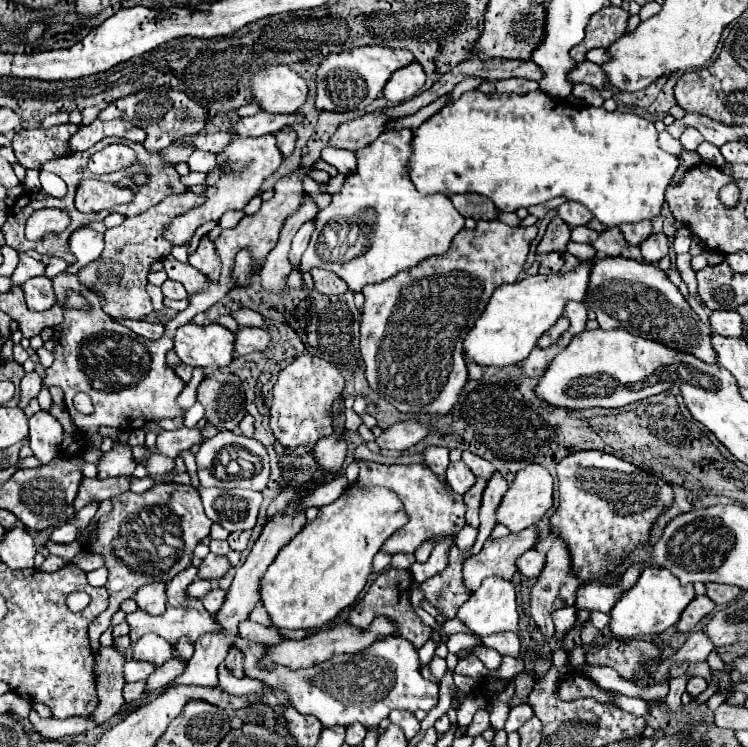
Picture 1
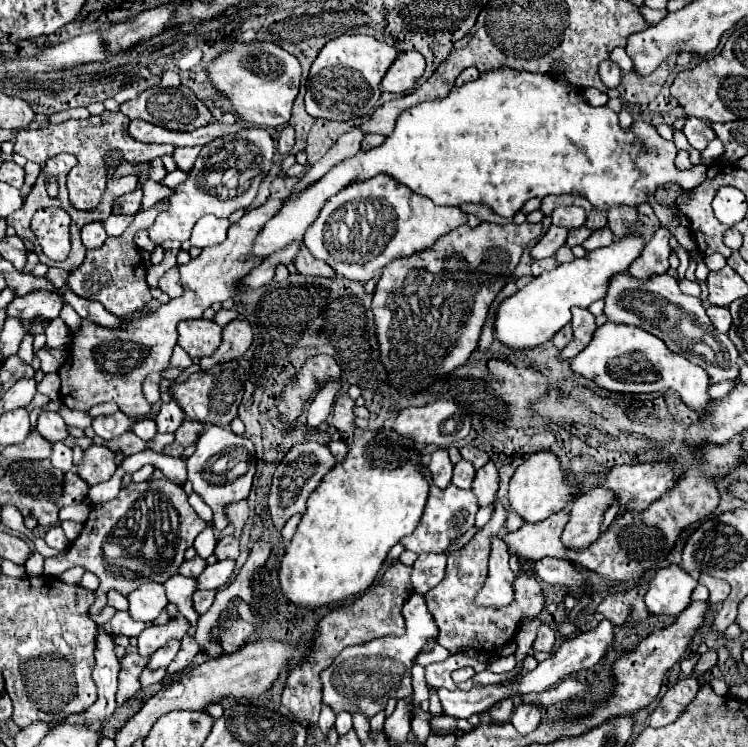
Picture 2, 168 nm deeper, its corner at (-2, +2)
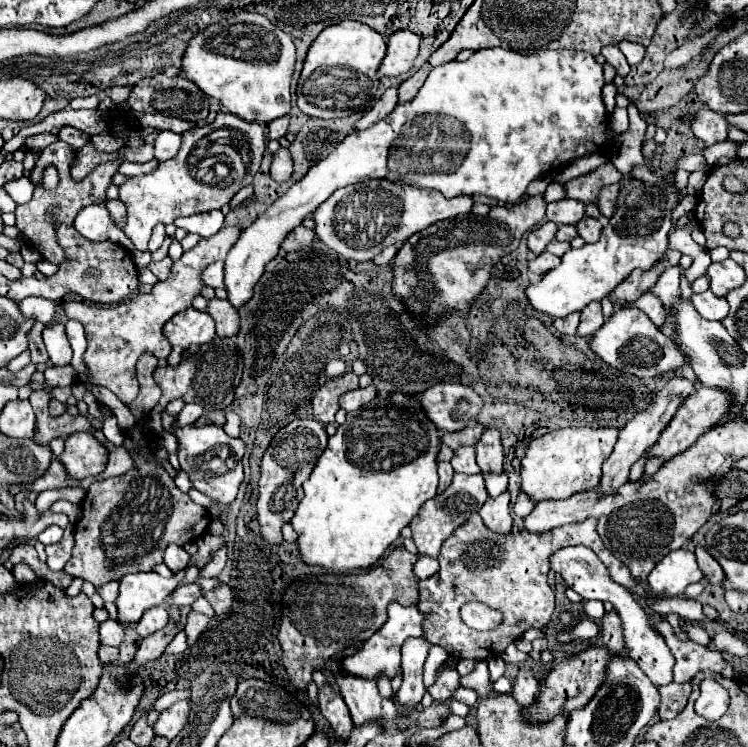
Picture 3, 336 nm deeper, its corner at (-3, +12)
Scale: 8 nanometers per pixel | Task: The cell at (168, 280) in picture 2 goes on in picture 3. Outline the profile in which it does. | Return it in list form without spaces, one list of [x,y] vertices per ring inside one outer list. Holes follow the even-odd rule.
[[[167,256],[167,258],[163,258],[161,262],[151,262],[151,264],[149,264],[149,270],[151,270],[159,280],[167,280],[167,276],[169,276],[169,272],[171,272],[171,266],[173,266],[173,260]]]

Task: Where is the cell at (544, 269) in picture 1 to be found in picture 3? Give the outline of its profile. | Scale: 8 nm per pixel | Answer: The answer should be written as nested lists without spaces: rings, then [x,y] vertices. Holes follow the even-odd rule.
[[[543,252],[543,254],[539,254],[535,260],[531,260],[529,262],[529,268],[535,272],[535,274],[545,274],[547,270],[551,270],[551,268],[555,268],[557,264],[559,264],[561,260],[557,258],[557,256],[553,256],[551,252]]]

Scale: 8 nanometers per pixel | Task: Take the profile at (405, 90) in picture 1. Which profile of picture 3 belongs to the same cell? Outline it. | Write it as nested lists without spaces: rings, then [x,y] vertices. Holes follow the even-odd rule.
[[[411,30],[395,32],[387,42],[387,56],[383,58],[379,72],[383,76],[399,76],[409,72],[419,54],[419,42],[421,38]]]

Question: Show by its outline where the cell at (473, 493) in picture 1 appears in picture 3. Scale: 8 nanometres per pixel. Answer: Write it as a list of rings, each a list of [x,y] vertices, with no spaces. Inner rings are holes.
[[[485,430],[475,450],[481,474],[503,474],[503,448],[497,430]]]

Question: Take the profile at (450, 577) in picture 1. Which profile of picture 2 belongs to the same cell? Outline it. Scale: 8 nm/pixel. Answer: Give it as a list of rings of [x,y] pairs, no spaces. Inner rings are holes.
[[[496,500],[492,520],[482,530],[478,530],[470,538],[468,544],[464,544],[460,550],[456,550],[448,556],[448,566],[446,566],[444,580],[424,594],[426,604],[430,606],[430,612],[434,614],[436,624],[440,628],[440,634],[438,634],[436,642],[442,644],[446,650],[450,650],[450,654],[458,654],[466,648],[490,654],[492,650],[498,650],[506,642],[514,640],[516,630],[518,630],[518,626],[524,618],[532,620],[544,610],[542,588],[536,580],[534,568],[528,566],[528,564],[520,566],[520,574],[514,580],[514,600],[508,606],[484,608],[484,606],[478,606],[474,602],[478,590],[484,586],[486,576],[488,576],[488,554],[490,554],[492,534],[502,532],[502,526],[504,526],[502,522],[504,520],[506,520],[506,512],[504,512],[502,504]]]

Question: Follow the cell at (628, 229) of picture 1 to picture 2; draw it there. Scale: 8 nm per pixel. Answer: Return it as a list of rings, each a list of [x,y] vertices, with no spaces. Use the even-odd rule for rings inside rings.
[[[616,206],[614,210],[608,210],[606,220],[608,220],[608,228],[616,234],[616,236],[624,236],[630,228],[632,222],[636,222],[638,214],[636,208],[630,206]]]

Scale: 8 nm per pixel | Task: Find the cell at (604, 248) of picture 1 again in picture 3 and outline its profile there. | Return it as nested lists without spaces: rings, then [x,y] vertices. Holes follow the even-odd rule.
[[[585,216],[583,220],[577,222],[577,232],[585,242],[597,242],[601,228],[603,228],[601,222],[595,220],[595,218],[589,218],[589,216]]]

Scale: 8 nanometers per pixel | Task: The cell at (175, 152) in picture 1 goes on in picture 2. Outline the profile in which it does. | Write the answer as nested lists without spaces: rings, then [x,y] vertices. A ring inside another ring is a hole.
[[[160,158],[150,160],[150,172],[148,172],[148,176],[150,176],[152,180],[156,180],[156,182],[166,176],[166,168],[162,166],[162,160],[160,160]]]

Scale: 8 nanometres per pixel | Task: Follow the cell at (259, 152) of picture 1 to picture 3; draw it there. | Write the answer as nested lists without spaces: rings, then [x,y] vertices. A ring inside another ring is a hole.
[[[219,112],[213,124],[185,132],[181,150],[175,158],[161,162],[155,172],[135,176],[121,186],[119,200],[127,204],[127,224],[123,232],[137,250],[145,250],[151,232],[159,222],[171,224],[183,216],[223,208],[243,186],[253,182],[265,148],[265,126],[245,122],[229,112]]]

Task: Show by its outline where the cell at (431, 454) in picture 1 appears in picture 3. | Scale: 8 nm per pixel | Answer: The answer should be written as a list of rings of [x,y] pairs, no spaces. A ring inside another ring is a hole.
[[[437,462],[439,468],[439,492],[443,492],[453,480],[453,468],[449,462]]]

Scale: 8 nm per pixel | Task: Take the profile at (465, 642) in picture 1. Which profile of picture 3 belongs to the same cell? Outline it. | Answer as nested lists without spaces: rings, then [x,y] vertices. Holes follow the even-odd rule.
[[[409,638],[403,644],[403,684],[399,692],[395,694],[395,702],[401,708],[415,708],[423,694],[425,694],[425,684],[423,684],[423,662],[431,650],[431,642],[425,638]]]

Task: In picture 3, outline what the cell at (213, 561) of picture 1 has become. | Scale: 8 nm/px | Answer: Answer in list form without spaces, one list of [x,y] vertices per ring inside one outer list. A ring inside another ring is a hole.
[[[171,546],[171,548],[167,548],[167,552],[165,552],[165,556],[163,556],[163,562],[165,562],[167,566],[171,566],[173,572],[187,568],[189,560],[191,560],[191,556],[189,556],[181,546]]]

